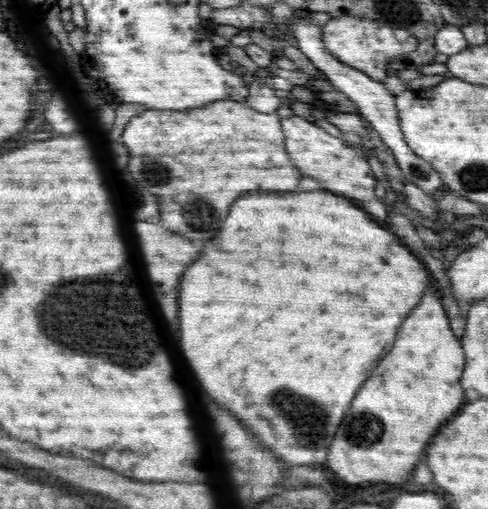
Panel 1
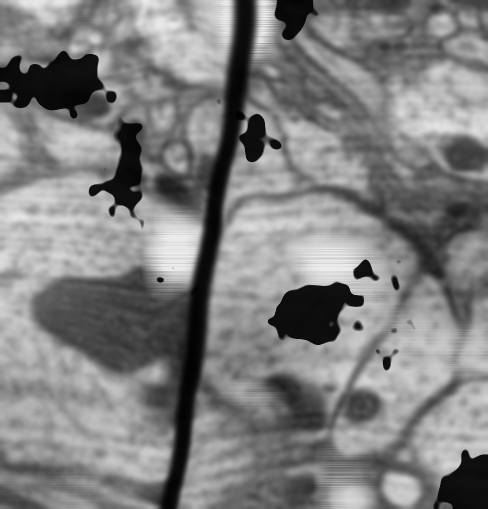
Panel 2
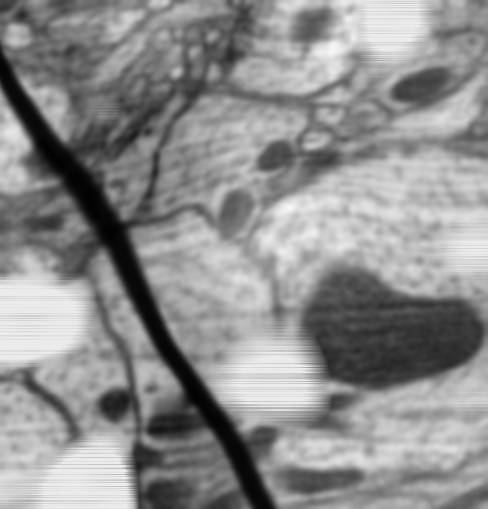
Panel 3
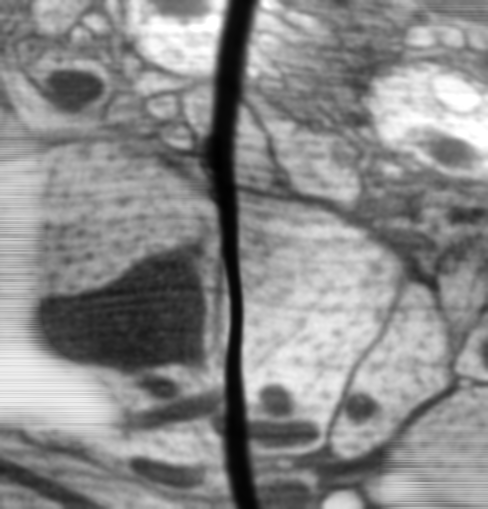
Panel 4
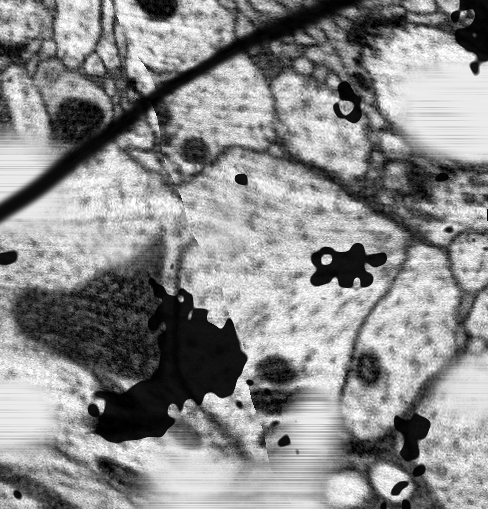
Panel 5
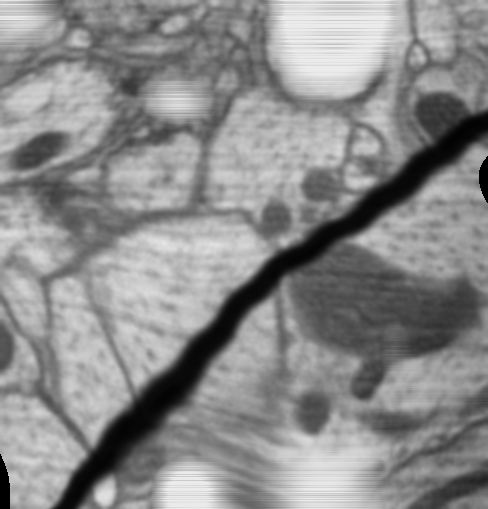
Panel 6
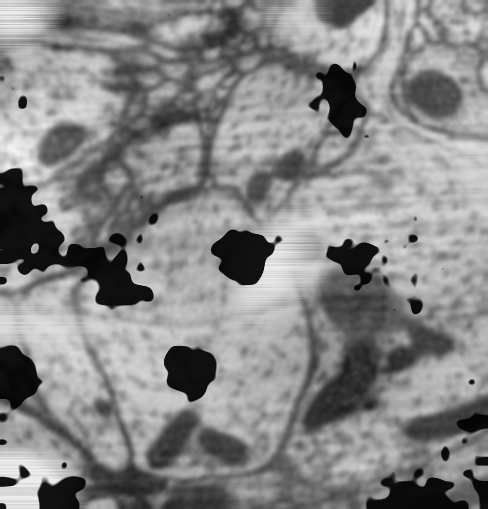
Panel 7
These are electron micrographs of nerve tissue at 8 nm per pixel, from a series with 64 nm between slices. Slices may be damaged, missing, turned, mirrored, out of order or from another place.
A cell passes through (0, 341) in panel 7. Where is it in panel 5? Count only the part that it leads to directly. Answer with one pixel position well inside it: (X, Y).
(475, 255)

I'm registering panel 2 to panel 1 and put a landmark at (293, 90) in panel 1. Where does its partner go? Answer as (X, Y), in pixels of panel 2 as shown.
(287, 82)

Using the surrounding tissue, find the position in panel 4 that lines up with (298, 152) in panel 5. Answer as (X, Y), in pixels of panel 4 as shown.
(297, 189)

